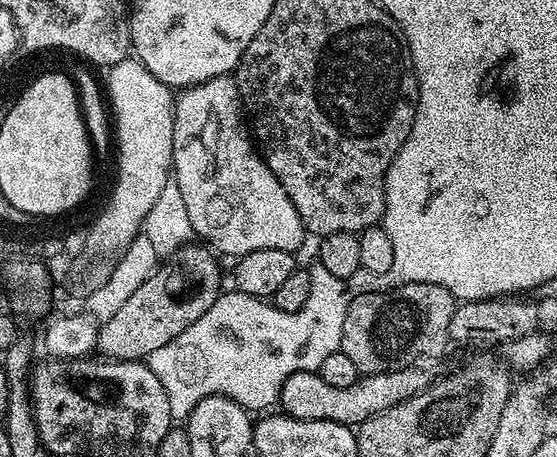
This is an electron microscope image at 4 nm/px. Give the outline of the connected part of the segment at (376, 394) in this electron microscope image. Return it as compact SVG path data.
M394 367L385 373L361 375L350 387L330 387L319 372L295 373L282 383L278 402L279 408L294 419L303 421L329 421L342 423L349 427L358 427L366 419L418 395L427 389L430 376L424 367Z

